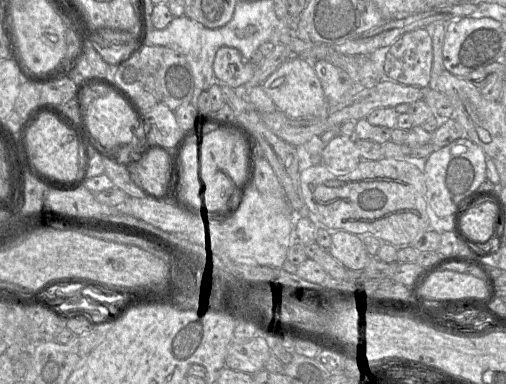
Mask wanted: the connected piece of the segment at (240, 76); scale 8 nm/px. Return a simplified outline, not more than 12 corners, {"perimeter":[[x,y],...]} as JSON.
{"perimeter":[[232,47],[216,52],[217,83],[243,87],[255,66]]}

